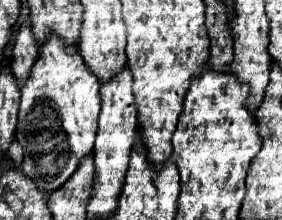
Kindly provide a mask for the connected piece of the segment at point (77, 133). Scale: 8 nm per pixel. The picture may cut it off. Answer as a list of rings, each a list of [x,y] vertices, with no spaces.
[[[56,33],[48,35],[48,39],[38,49],[36,63],[32,65],[26,83],[22,85],[16,127],[16,139],[24,149],[24,157],[36,159],[22,161],[22,169],[42,191],[50,193],[56,187],[62,187],[76,171],[80,157],[94,149],[100,113],[98,89],[100,81],[96,81],[96,75],[92,75],[78,47],[64,43]]]

